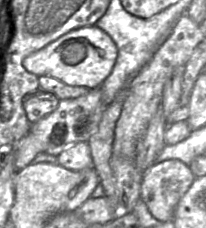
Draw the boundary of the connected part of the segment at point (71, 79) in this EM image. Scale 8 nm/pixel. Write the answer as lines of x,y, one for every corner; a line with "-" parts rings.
89,25
74,29
31,53
23,60
23,66
38,77
51,76
67,85
94,89
100,87
110,74
117,55
118,49
112,38
96,25

